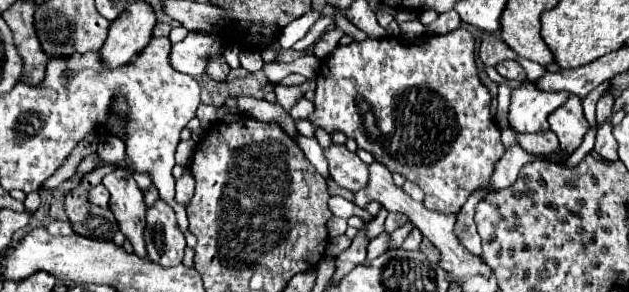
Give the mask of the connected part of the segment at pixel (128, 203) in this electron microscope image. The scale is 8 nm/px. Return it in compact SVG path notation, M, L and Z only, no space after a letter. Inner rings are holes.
M117 169L103 177L103 185L111 193L109 209L113 211L119 229L123 235L133 243L133 251L137 255L145 257L145 241L143 241L143 229L145 229L145 201L143 193L137 185L129 181L129 173L123 169Z

